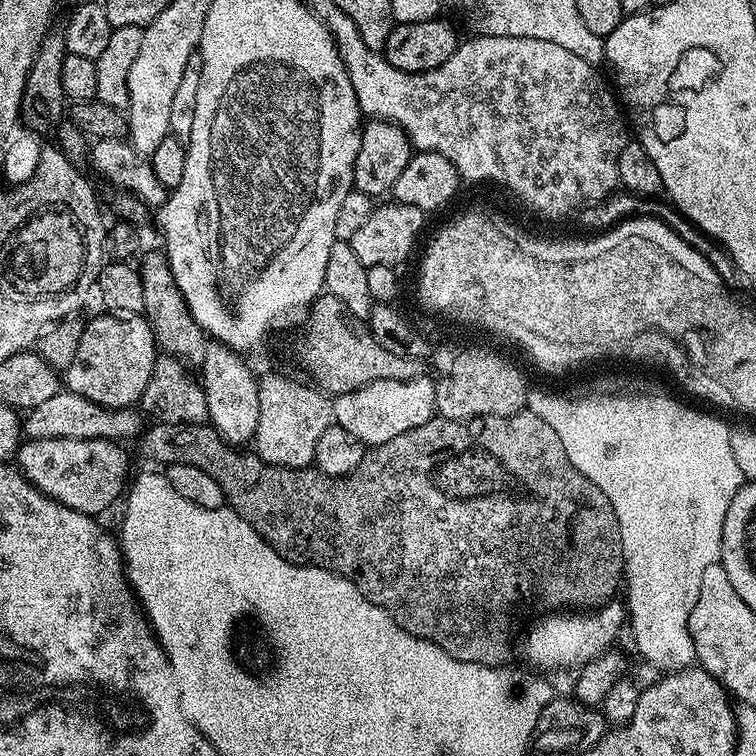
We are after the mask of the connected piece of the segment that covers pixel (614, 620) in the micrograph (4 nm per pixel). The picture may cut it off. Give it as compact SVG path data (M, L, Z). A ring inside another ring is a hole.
M613 598L595 610L556 610L545 615L548 617L538 621L524 640L525 658L536 667L533 669L544 674L560 672L563 668L583 668L617 643L616 635L626 621L625 605L618 601Z

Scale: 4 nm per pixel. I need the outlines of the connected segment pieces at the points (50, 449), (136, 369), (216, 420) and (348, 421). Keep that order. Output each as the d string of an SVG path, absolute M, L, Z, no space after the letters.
M90 438L25 439L14 457L15 467L42 494L54 498L70 510L99 517L125 495L129 483L128 456L115 440Z
M140 314L103 315L85 323L78 350L74 350L74 362L70 362L67 372L63 373L63 383L67 391L90 398L90 402L103 408L139 405L158 355L152 327Z
M208 342L204 346L204 360L198 366L198 379L206 394L206 406L208 407L208 420L211 427L215 428L225 444L233 446L244 446L244 443L251 441L256 435L258 426L258 394L254 390L258 384L257 373L248 369L248 364L243 355L228 348L219 342Z
M427 374L413 380L379 380L370 382L353 392L347 392L332 400L332 418L335 424L354 434L365 446L375 446L422 426L437 415L436 380Z

